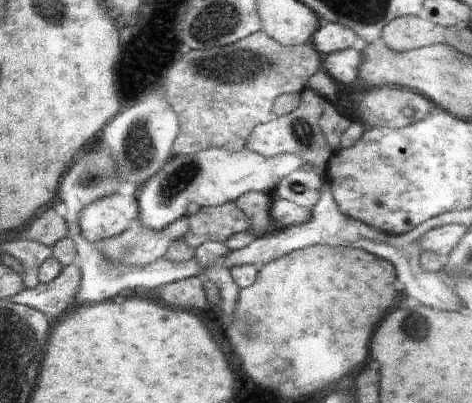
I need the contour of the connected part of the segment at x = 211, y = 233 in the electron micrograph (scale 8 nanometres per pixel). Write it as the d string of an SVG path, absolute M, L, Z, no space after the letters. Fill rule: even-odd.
M235 202L203 206L197 213L187 214L183 218L188 228L181 241L195 249L209 240L223 244L232 235L249 229L248 217Z

